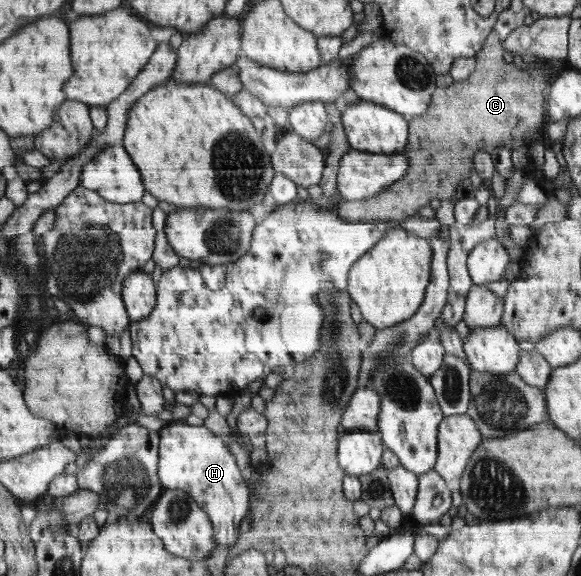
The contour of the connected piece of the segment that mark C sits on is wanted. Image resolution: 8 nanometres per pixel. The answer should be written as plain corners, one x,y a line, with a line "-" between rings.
493,30
485,40
483,48
475,56
476,66
472,75
465,80
454,82
448,88
437,88
429,111
410,120
410,138
405,150
407,158
411,160
407,176
375,197
361,201
341,201
337,205
337,210
345,222
403,224
407,218
416,216
421,207
430,207
436,198
440,201
452,199
457,184
471,176
475,168
473,156
477,152
483,150
491,154
498,147
522,147
529,134
533,133
533,137
538,135
548,113
548,110
545,110
545,104
548,104
545,90
550,88
551,80
555,79
557,68
551,62
544,62
545,60
541,59
528,66
528,70
523,70
518,68
517,64
507,64
507,60
503,59
503,51
503,42
498,32

